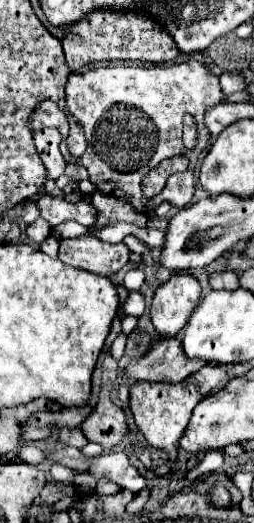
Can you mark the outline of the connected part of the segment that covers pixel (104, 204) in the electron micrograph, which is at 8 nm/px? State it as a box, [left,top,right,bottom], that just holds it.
[92,193,148,227]

